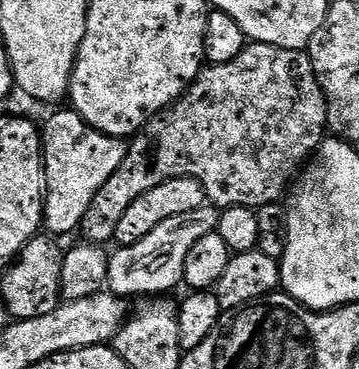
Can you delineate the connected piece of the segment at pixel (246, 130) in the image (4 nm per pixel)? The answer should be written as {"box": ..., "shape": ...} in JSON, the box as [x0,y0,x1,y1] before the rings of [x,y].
{"box":[80,43,327,246],"shape":[[[247,43],[245,50],[236,58],[232,58],[232,62],[203,67],[190,87],[187,88],[186,93],[179,100],[175,100],[170,107],[163,108],[157,116],[151,118],[145,128],[129,141],[127,156],[116,172],[98,188],[98,193],[91,198],[91,204],[88,206],[80,225],[81,239],[99,246],[109,245],[114,240],[116,228],[120,226],[120,220],[124,218],[124,210],[128,210],[128,206],[132,206],[132,202],[136,202],[136,198],[140,198],[140,194],[148,194],[148,190],[181,176],[191,176],[193,180],[199,180],[206,191],[207,201],[211,205],[215,204],[215,209],[218,210],[231,208],[232,206],[244,206],[257,210],[269,204],[277,204],[287,195],[288,189],[293,185],[304,165],[314,155],[317,148],[321,146],[327,132],[326,95],[323,94],[322,88],[318,85],[318,79],[314,73],[309,55],[302,50],[288,50],[271,44]]]}

